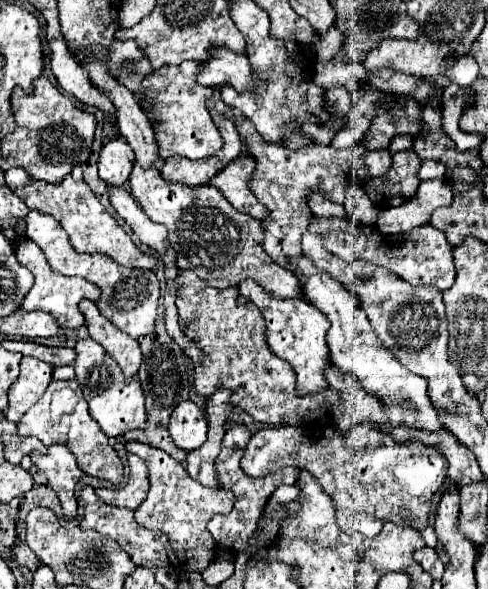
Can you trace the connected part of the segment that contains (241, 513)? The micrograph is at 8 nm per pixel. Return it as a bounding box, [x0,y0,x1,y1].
[208,424,300,552]

